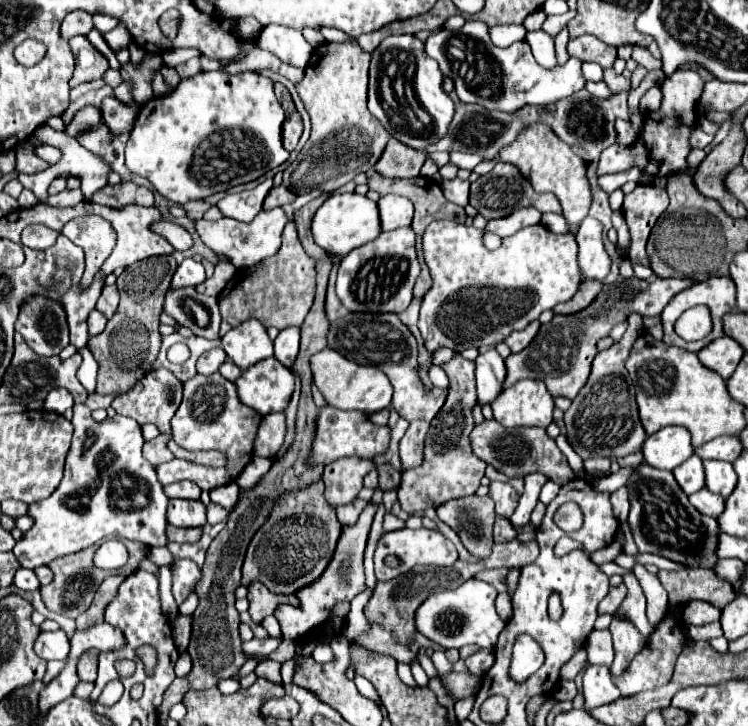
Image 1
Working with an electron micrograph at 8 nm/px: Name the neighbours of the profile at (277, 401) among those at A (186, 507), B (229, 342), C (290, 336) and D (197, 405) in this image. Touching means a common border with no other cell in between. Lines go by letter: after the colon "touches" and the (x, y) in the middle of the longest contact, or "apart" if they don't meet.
A: apart
B: touches (257, 362)
C: touches (281, 362)
D: touches (243, 402)

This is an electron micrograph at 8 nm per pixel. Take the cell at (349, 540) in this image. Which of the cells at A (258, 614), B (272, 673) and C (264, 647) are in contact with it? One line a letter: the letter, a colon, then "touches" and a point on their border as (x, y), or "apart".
A: touches (280, 604)
B: touches (270, 660)
C: touches (271, 652)

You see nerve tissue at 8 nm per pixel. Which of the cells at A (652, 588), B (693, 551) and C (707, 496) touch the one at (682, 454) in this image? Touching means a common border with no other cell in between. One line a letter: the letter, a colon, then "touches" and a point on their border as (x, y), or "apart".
A: apart
B: touches (657, 468)
C: apart

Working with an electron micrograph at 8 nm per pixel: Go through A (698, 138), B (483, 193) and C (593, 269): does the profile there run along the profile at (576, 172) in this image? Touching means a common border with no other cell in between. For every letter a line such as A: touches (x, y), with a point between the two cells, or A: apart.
A: apart
B: touches (531, 184)
C: touches (581, 223)

